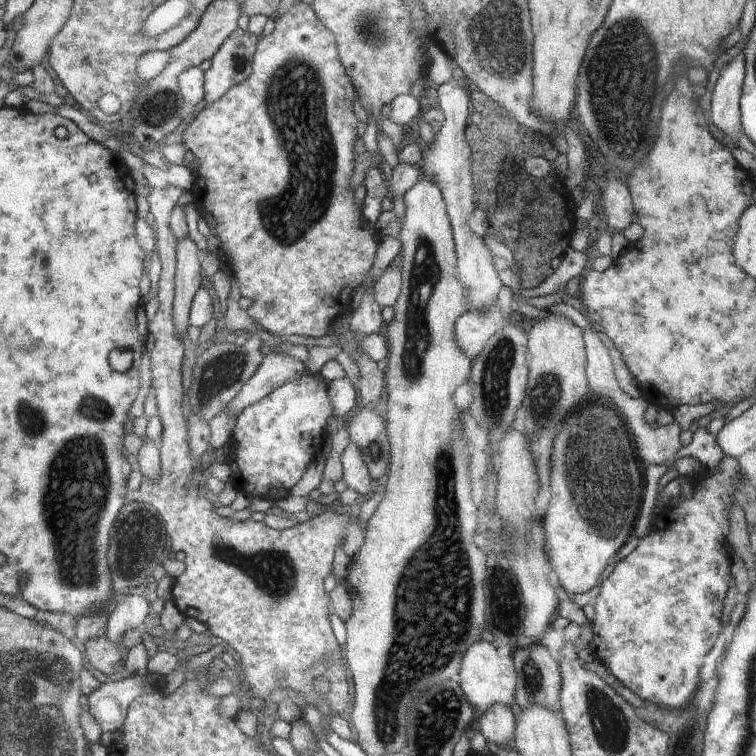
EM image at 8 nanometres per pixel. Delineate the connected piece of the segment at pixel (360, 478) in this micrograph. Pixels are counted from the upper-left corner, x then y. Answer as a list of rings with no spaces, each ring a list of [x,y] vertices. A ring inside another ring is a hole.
[[[351,444],[344,450],[342,454],[341,464],[343,465],[343,481],[346,482],[348,488],[354,489],[360,495],[366,495],[375,489],[375,483],[369,476],[368,468],[361,456],[358,446]]]

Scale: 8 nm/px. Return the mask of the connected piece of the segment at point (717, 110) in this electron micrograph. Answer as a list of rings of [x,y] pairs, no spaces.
[[[743,50],[724,63],[710,99],[709,114],[716,128],[732,142],[730,148],[754,148],[740,122],[739,100],[745,76]]]

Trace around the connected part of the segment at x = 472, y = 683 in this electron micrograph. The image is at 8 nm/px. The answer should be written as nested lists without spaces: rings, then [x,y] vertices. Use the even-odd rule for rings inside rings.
[[[478,640],[465,652],[465,656],[461,660],[461,670],[457,683],[466,696],[469,706],[483,713],[489,711],[494,704],[500,703],[504,706],[510,706],[514,702],[517,674],[512,657],[501,657],[496,649],[492,643]]]

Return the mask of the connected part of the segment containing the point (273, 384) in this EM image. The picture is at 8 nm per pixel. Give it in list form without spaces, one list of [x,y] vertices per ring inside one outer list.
[[[267,351],[258,371],[234,396],[229,410],[236,416],[240,415],[248,406],[257,404],[277,387],[300,377],[306,370],[304,364],[297,359]]]

